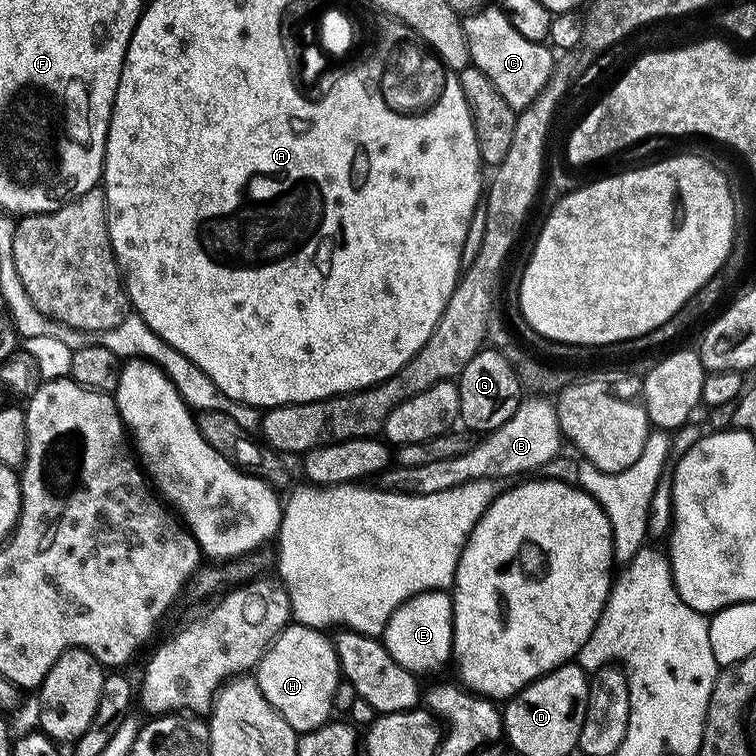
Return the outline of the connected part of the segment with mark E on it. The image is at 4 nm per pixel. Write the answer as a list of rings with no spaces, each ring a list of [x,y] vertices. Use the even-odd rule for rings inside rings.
[[[447,591],[411,596],[390,614],[382,637],[384,649],[406,670],[417,674],[436,672],[452,660],[452,598]]]

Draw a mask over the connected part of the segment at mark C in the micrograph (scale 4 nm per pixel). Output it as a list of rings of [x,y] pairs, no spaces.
[[[496,6],[496,8],[480,7],[477,12],[467,13],[463,20],[464,40],[468,43],[468,56],[472,59],[469,60],[471,67],[482,70],[482,74],[486,74],[486,78],[490,78],[490,82],[494,82],[500,100],[509,108],[523,110],[530,107],[554,75],[554,69],[552,69],[553,49],[547,43],[539,44],[530,42],[530,38],[522,38],[522,34],[518,34],[518,30],[514,30],[514,26],[510,26],[510,18],[506,18],[504,9],[500,6]]]

